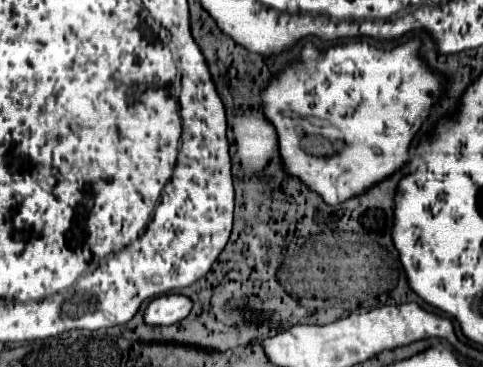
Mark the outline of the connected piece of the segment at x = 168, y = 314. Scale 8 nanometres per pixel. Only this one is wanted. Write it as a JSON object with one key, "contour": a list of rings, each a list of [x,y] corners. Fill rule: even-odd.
{"contour":[[[168,293],[152,299],[144,311],[146,325],[174,325],[192,309],[192,301],[180,293]]]}

